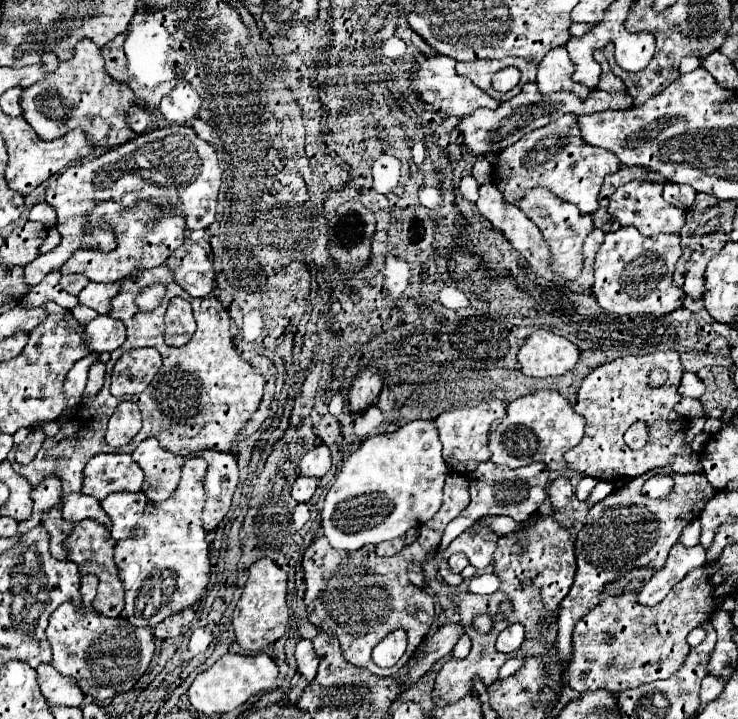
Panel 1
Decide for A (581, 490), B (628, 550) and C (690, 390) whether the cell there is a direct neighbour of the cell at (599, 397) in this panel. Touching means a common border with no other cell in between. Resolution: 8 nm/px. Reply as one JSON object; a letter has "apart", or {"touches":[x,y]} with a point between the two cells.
{"A":{"touches":[590,476]},"B":{"touches":[665,466]},"C":{"touches":[678,386]}}

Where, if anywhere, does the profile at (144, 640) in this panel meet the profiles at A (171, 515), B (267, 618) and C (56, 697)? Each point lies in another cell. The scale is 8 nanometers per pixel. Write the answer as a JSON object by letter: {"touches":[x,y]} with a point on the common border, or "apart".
{"A":{"touches":[133,624]},"B":"apart","C":{"touches":[68,676]}}

